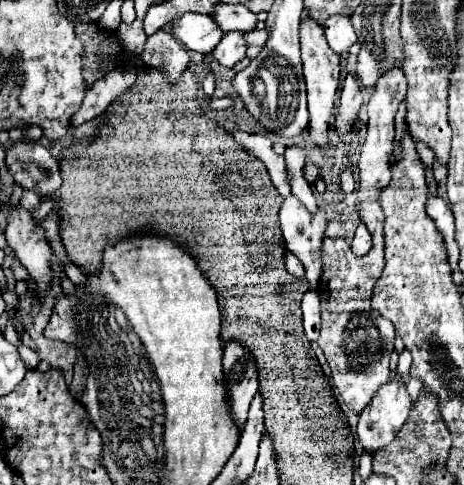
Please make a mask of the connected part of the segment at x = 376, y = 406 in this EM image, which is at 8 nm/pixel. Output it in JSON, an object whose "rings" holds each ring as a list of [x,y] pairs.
{"rings":[[[393,375],[391,383],[385,383],[359,415],[357,433],[361,445],[367,451],[377,451],[391,443],[407,421],[411,405],[405,381]]]}

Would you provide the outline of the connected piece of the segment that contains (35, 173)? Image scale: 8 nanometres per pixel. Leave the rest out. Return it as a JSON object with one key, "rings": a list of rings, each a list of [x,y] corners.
{"rings":[[[17,141],[7,149],[7,169],[15,177],[15,183],[35,193],[51,195],[61,187],[59,161],[49,149],[35,141]]]}

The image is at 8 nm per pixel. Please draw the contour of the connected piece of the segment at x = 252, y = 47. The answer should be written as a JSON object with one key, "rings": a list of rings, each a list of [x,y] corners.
{"rings":[[[255,29],[251,33],[245,33],[247,39],[247,57],[253,59],[259,55],[259,49],[263,49],[263,43],[267,43],[267,31],[265,29]]]}

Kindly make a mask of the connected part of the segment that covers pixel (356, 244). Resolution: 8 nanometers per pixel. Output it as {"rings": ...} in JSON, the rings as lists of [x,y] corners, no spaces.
{"rings":[[[359,223],[357,231],[355,231],[351,249],[353,249],[355,255],[363,255],[363,253],[367,253],[371,249],[371,235],[369,235],[367,227],[363,227],[363,223]]]}

